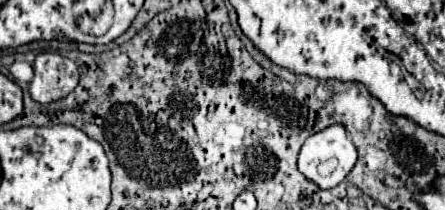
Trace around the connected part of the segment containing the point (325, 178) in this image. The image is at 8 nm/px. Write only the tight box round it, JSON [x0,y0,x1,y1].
[297,124,357,190]

